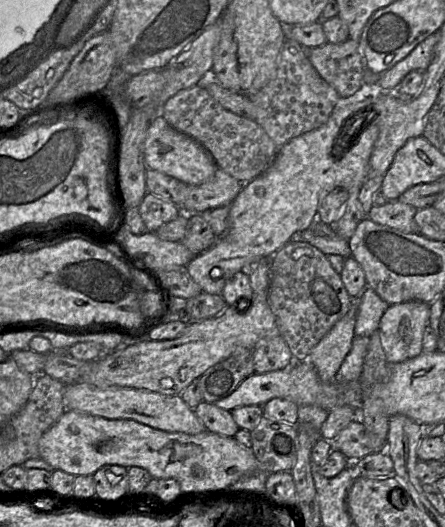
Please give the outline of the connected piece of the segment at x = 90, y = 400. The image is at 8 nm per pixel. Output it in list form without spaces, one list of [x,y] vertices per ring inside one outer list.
[[[87,383],[65,384],[64,404],[66,410],[74,410],[106,419],[130,419],[154,429],[167,432],[182,432],[196,435],[204,432],[205,426],[180,395],[160,393],[128,387],[97,387]]]

